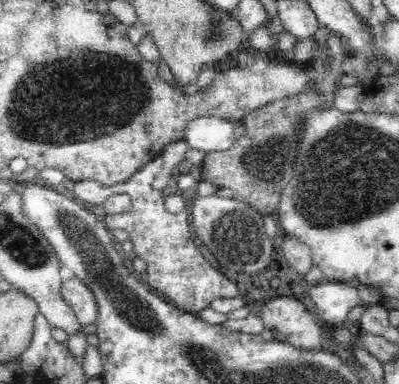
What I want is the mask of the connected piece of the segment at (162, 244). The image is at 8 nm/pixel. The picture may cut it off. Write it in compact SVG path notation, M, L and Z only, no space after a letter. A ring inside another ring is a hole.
M160 156L152 161L137 174L129 177L125 182L105 187L98 182L85 180L74 183L72 193L77 201L83 199L87 205L102 205L111 195L126 194L131 197L132 207L125 214L107 214L104 220L108 230L125 229L129 234L129 241L133 243L136 257L147 264L147 284L158 291L174 306L191 314L198 314L209 308L214 299L232 298L240 295L237 283L229 279L223 272L217 271L209 259L205 259L205 247L191 238L189 213L186 210L172 215L165 208L163 193L153 189L154 178L161 171L163 160Z

